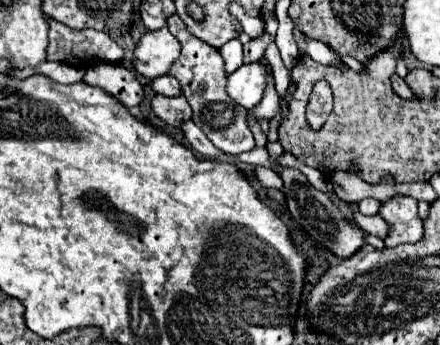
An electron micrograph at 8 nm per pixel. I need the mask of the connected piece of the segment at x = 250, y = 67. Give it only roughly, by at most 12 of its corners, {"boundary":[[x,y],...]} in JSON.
{"boundary":[[243,64],[227,78],[233,102],[251,110],[265,92],[265,66]]}

